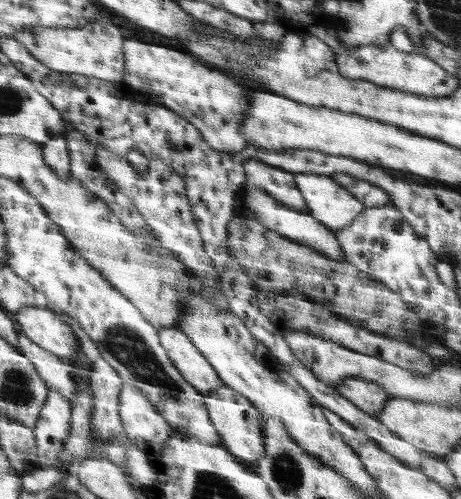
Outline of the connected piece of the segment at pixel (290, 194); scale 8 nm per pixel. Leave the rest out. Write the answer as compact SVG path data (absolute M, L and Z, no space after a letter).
M258 160L248 162L248 168L244 169L247 184L261 186L272 198L278 200L284 206L309 214L310 207L307 206L306 199L299 187L296 186L292 174L288 174L280 168L268 166L264 162L258 162Z

